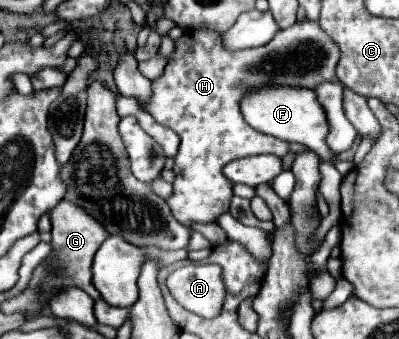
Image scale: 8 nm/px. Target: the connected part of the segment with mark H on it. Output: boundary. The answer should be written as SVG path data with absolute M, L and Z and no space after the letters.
M315 20L295 22L279 30L271 42L245 50L227 50L223 36L209 28L187 30L183 38L175 40L175 50L163 74L151 82L151 96L147 102L141 102L141 110L181 136L173 168L173 196L167 200L179 224L189 228L193 222L215 222L219 214L229 210L233 184L223 174L223 166L231 158L255 154L283 158L289 152L289 142L261 134L243 120L243 94L253 88L277 84L313 90L323 82L335 80L339 58L337 44Z

